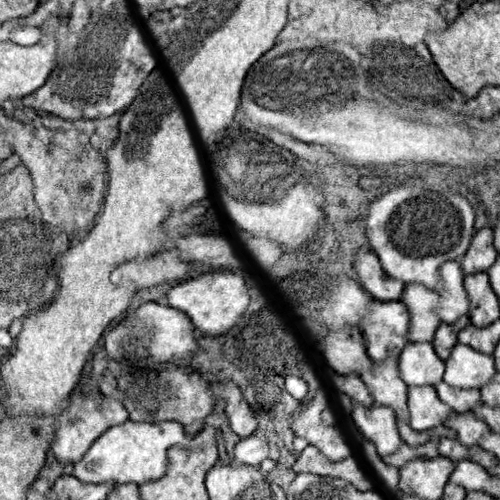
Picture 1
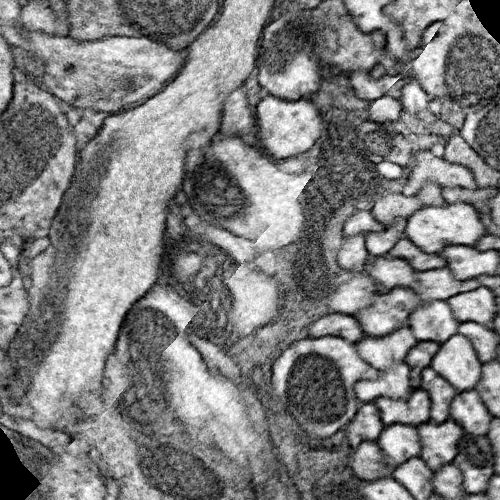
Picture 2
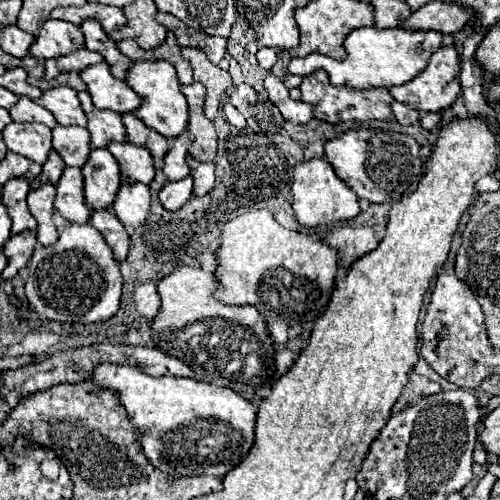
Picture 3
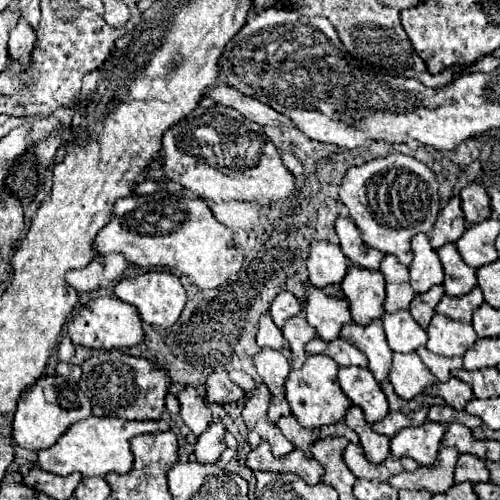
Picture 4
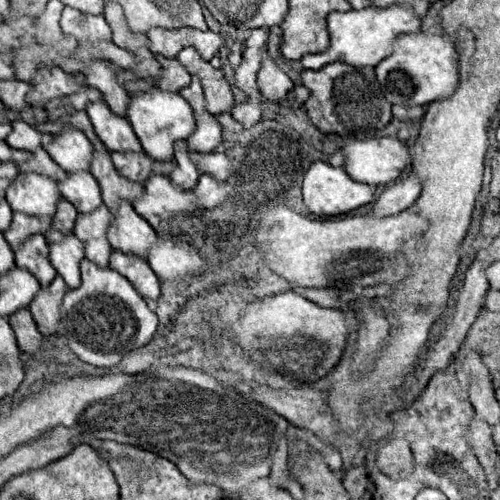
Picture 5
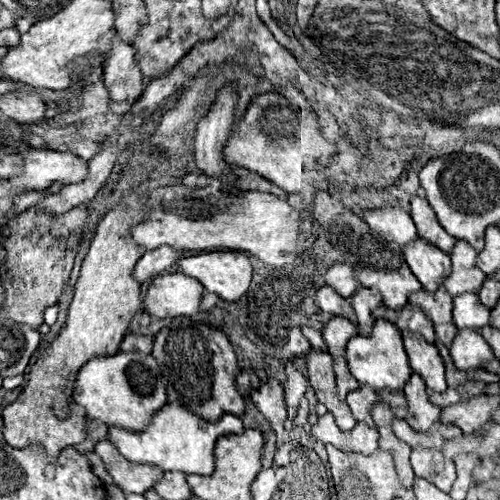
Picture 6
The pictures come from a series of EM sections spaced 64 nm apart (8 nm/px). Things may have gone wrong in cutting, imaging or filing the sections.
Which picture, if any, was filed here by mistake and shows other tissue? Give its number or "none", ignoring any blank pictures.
none

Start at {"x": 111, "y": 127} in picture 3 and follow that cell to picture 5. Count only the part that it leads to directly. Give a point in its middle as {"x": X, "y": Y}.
{"x": 114, "y": 188}

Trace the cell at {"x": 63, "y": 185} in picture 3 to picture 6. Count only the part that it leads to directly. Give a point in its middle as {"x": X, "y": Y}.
{"x": 466, "y": 278}

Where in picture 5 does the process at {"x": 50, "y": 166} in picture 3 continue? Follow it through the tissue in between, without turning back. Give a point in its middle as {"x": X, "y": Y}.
{"x": 62, "y": 219}

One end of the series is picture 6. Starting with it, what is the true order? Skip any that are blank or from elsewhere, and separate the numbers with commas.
6, 5, 4, 1, 2, 3

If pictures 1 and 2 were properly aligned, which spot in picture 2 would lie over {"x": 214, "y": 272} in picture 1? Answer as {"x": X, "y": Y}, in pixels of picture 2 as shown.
{"x": 261, "y": 143}

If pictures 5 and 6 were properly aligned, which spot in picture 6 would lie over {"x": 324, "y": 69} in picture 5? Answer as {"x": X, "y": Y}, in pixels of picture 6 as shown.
{"x": 220, "y": 412}

